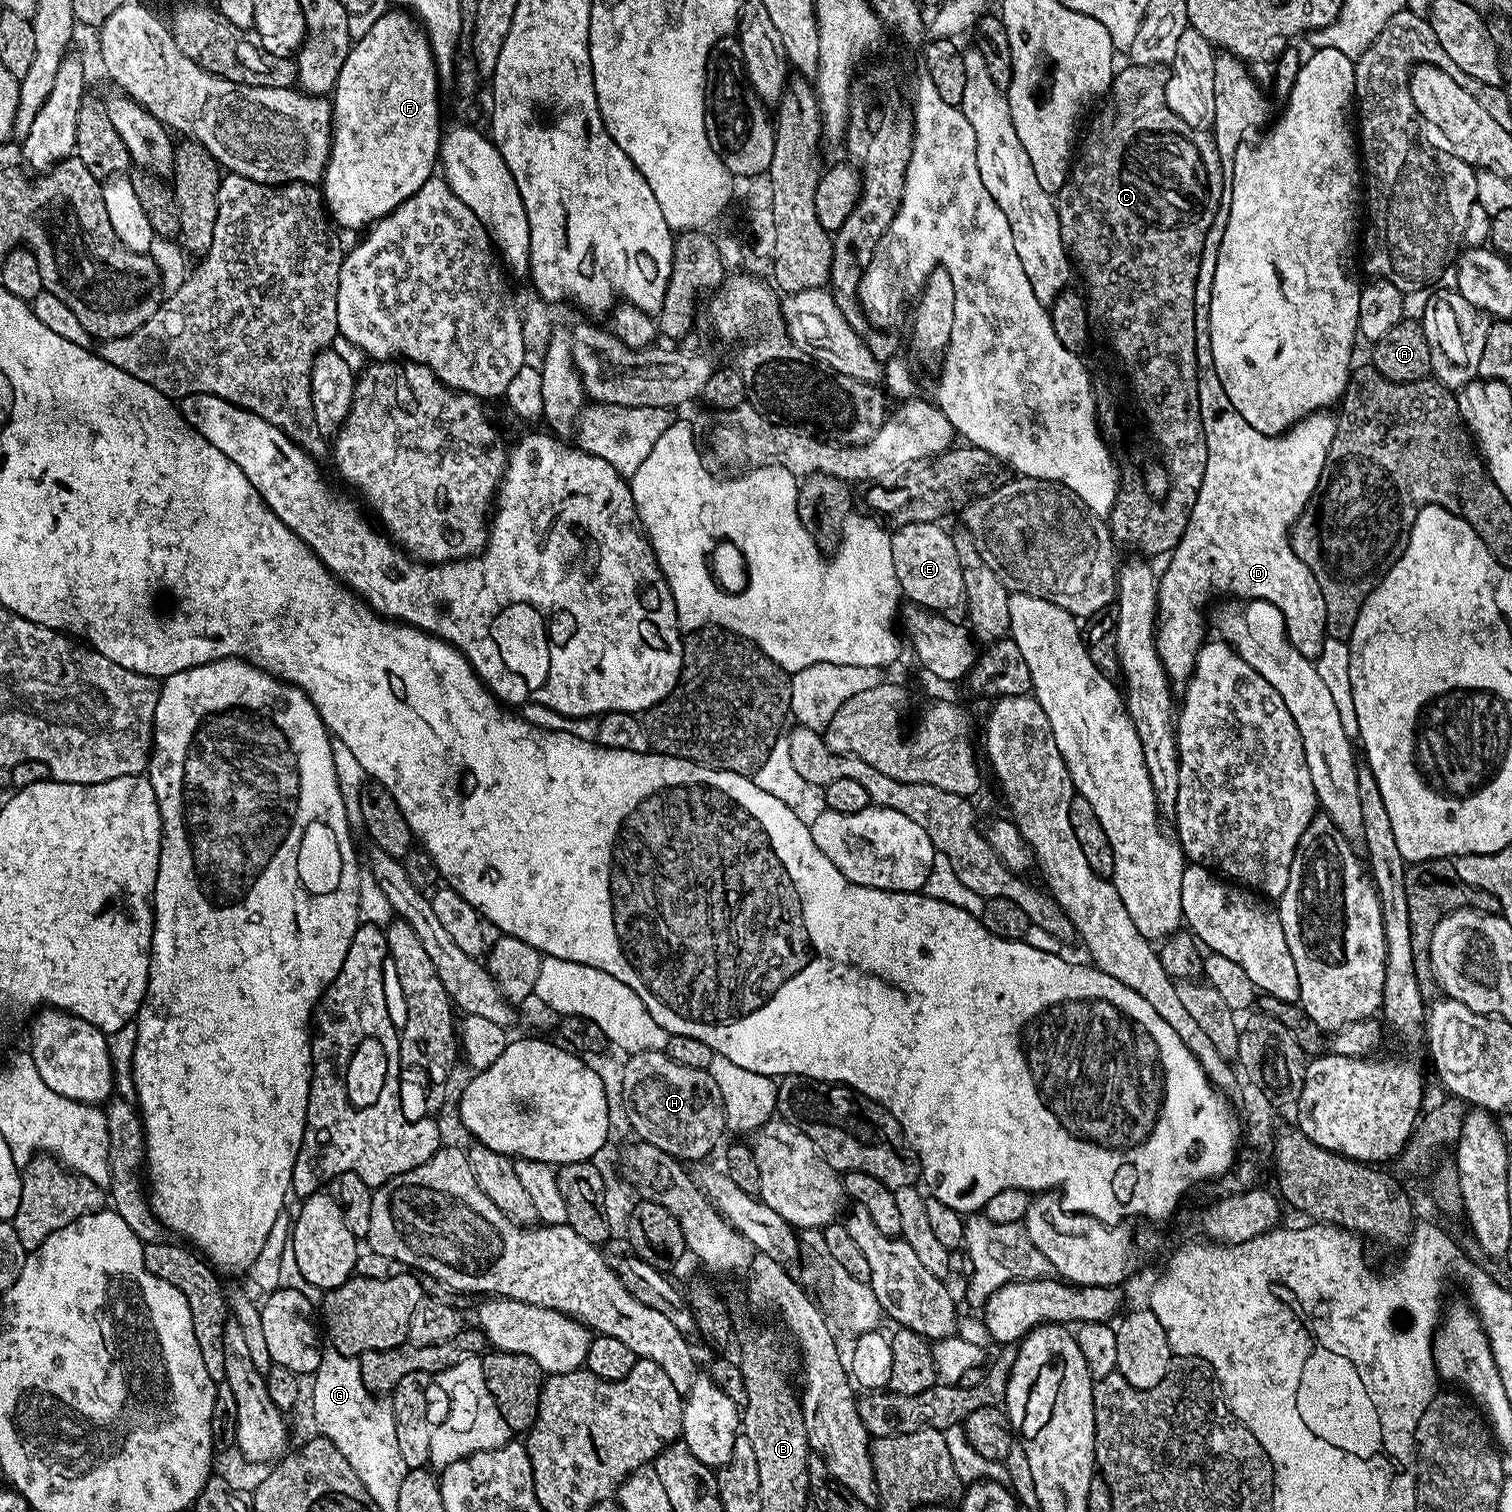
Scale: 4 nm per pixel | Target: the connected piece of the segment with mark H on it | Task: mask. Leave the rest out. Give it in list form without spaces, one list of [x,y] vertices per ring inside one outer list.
[[[667,1051],[631,1053],[626,1062],[622,1094],[633,1133],[641,1141],[653,1144],[681,1162],[689,1162],[688,1160],[700,1162],[708,1158],[708,1155],[715,1150],[720,1135],[726,1132],[722,1096],[711,1074],[703,1068],[682,1066],[678,1062],[669,1060]]]

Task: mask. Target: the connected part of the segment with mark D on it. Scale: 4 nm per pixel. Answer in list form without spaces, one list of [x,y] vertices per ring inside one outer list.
[[[1221,202],[1218,206],[1218,214],[1214,214],[1214,222],[1210,222],[1210,230],[1206,234],[1206,242],[1202,250],[1202,258],[1198,266],[1198,278],[1194,286],[1194,330],[1196,331],[1196,363],[1198,365],[1198,375],[1200,378],[1200,413],[1202,414],[1202,426],[1204,427],[1204,441],[1206,442],[1206,474],[1202,474],[1202,486],[1198,490],[1198,498],[1192,507],[1192,513],[1188,519],[1186,530],[1182,534],[1182,538],[1176,543],[1170,555],[1167,557],[1168,565],[1164,568],[1164,573],[1161,571],[1158,576],[1156,585],[1156,610],[1158,619],[1156,621],[1156,649],[1158,650],[1158,658],[1164,667],[1164,673],[1167,674],[1169,681],[1173,685],[1183,686],[1187,684],[1189,678],[1192,677],[1192,668],[1196,665],[1196,655],[1202,643],[1200,635],[1204,632],[1204,624],[1200,621],[1200,607],[1203,606],[1204,600],[1208,600],[1211,596],[1216,596],[1219,592],[1229,592],[1232,596],[1241,596],[1241,601],[1247,602],[1250,600],[1265,600],[1274,606],[1278,606],[1278,610],[1284,619],[1284,625],[1288,631],[1288,641],[1298,650],[1298,654],[1302,654],[1307,660],[1315,661],[1316,656],[1320,656],[1324,652],[1324,644],[1326,645],[1326,602],[1322,602],[1322,590],[1318,586],[1318,582],[1314,578],[1314,574],[1310,570],[1310,566],[1306,566],[1306,562],[1302,558],[1298,558],[1298,554],[1294,554],[1292,549],[1292,541],[1290,533],[1292,524],[1298,517],[1304,513],[1305,506],[1310,502],[1310,498],[1316,493],[1316,487],[1320,481],[1320,475],[1324,469],[1324,463],[1328,457],[1330,450],[1330,442],[1336,433],[1336,416],[1331,411],[1321,410],[1314,412],[1310,416],[1304,417],[1299,424],[1293,424],[1287,432],[1278,436],[1267,436],[1258,430],[1254,430],[1254,426],[1250,426],[1250,422],[1246,422],[1246,418],[1242,418],[1242,414],[1238,414],[1238,410],[1234,410],[1234,406],[1230,402],[1230,398],[1226,398],[1226,394],[1222,390],[1222,386],[1218,382],[1218,374],[1214,370],[1214,358],[1212,353],[1208,351],[1208,331],[1210,330],[1210,305],[1212,305],[1212,287],[1214,286],[1214,266],[1218,258],[1218,246],[1222,242],[1222,236],[1226,230],[1226,218],[1230,214],[1230,206],[1226,202]]]

